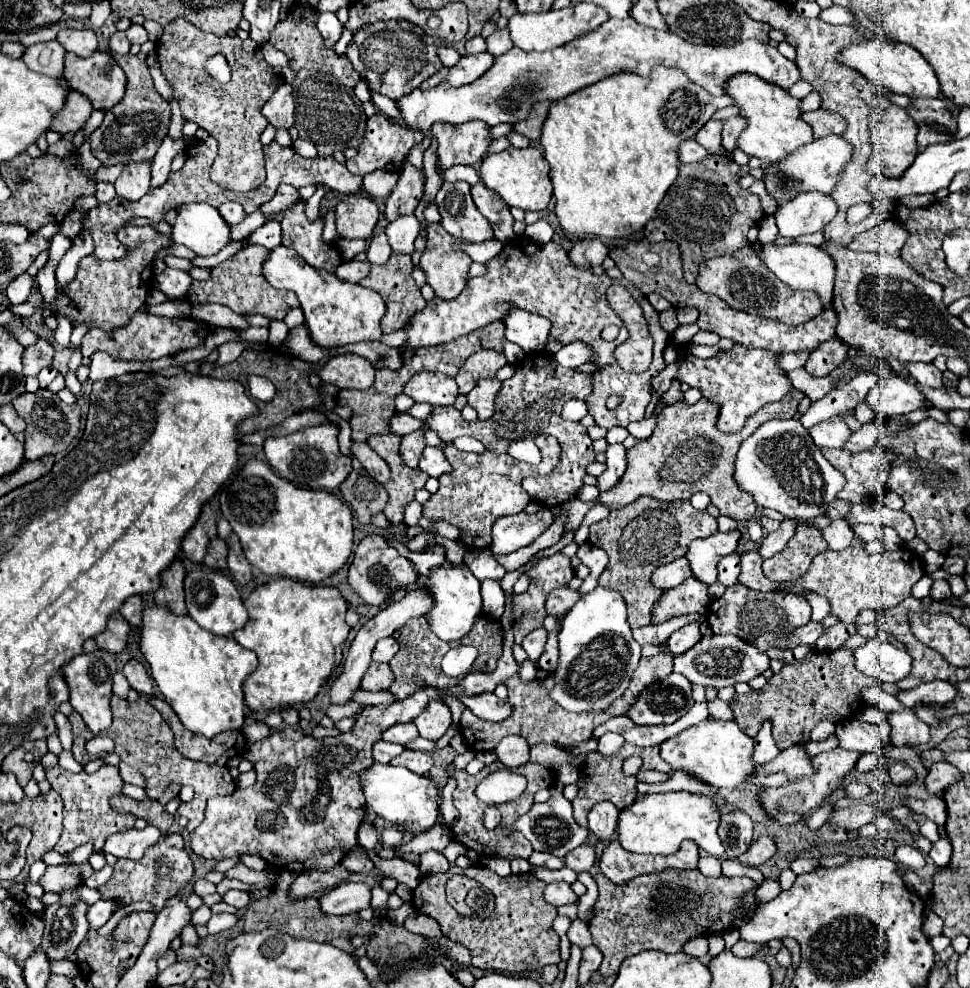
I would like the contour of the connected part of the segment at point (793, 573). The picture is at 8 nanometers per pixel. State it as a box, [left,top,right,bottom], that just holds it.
[762,523,828,581]

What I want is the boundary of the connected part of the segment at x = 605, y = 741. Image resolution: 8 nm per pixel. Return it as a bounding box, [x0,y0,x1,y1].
[598,733,624,757]

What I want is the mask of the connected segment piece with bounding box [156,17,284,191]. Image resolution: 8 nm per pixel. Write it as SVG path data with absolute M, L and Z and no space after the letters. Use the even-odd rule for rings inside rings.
M176 17L168 25L164 25L164 35L160 37L156 49L158 49L158 61L160 61L162 75L172 85L174 99L180 103L180 111L182 111L184 119L198 123L220 143L218 157L212 163L212 181L216 185L232 189L232 191L252 191L254 187L262 185L262 181L266 179L266 171L264 171L264 153L262 153L260 135L266 129L268 121L262 117L260 109L272 97L272 93L284 83L284 77L274 73L274 69L264 61L260 45L252 39L240 39L236 35L234 37L230 37L230 35L216 37L212 33L204 33L204 31L196 29L192 23L184 21L182 17L180 19ZM216 53L222 53L230 65L232 77L228 83L218 83L204 69L204 61Z

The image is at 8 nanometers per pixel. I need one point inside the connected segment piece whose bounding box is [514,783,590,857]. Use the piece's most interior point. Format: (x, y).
(550, 827)

